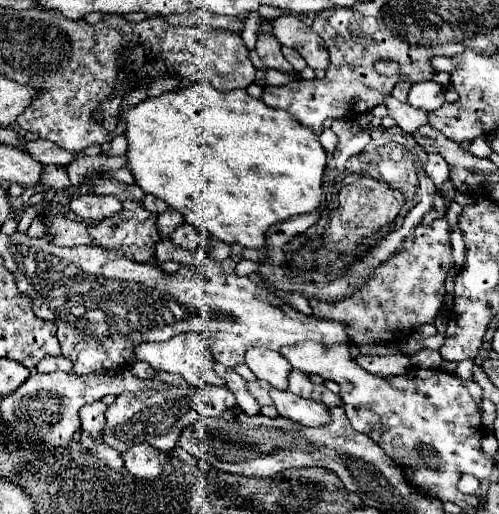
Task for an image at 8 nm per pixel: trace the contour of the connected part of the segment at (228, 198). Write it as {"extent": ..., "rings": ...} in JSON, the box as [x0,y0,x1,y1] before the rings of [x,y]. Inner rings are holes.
{"extent":[118,82,326,248],"rings":[[[194,82],[156,98],[148,96],[118,114],[118,122],[126,126],[122,134],[128,140],[124,168],[134,174],[136,184],[146,194],[154,194],[180,212],[197,230],[208,232],[226,244],[238,242],[244,248],[262,248],[264,234],[274,222],[312,212],[320,206],[326,152],[318,138],[310,128],[298,124],[294,116],[266,106],[246,90],[220,92],[206,82]]]}

